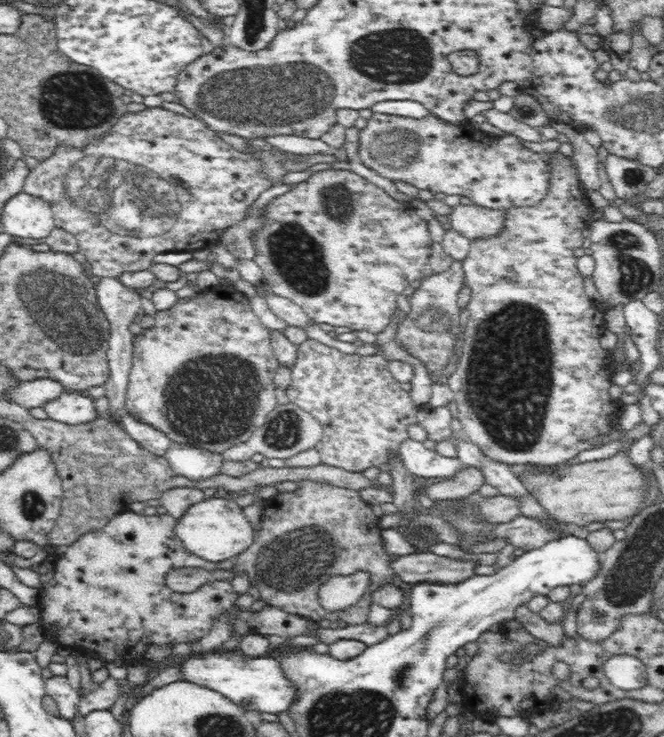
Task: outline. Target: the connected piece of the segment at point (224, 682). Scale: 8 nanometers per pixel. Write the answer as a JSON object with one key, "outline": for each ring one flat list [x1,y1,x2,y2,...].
{"outline":[[206,654,202,658,190,658,182,662,182,678,184,681,199,684,219,692,245,711,270,712,282,714,289,710,296,699,297,691,290,679,283,674,282,667,274,657,246,658,240,654]]}

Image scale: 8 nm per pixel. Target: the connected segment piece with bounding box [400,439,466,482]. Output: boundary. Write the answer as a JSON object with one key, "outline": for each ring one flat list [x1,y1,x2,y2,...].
{"outline":[[411,439,402,442,400,457,408,472,420,481,450,479,466,468,458,457,446,457,437,451,432,452,422,442]]}

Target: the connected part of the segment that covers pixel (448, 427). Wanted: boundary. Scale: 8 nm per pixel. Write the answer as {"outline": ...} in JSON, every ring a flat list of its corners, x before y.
{"outline":[[445,406,419,408,417,422,428,434,428,439,439,443,455,435,452,416]]}

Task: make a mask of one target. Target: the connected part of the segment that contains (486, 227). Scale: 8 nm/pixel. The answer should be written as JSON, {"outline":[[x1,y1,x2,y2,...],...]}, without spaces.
{"outline":[[456,205,449,215,453,230,472,240,494,237,503,229,505,212,476,205]]}

